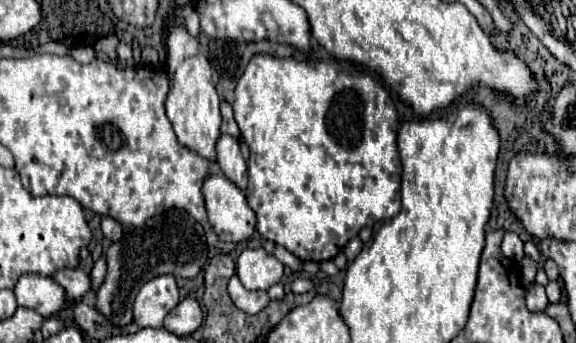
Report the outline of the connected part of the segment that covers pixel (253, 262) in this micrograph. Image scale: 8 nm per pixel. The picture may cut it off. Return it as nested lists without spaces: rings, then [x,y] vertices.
[[[245,249],[237,259],[237,275],[247,289],[269,289],[283,277],[283,263],[265,249]]]

